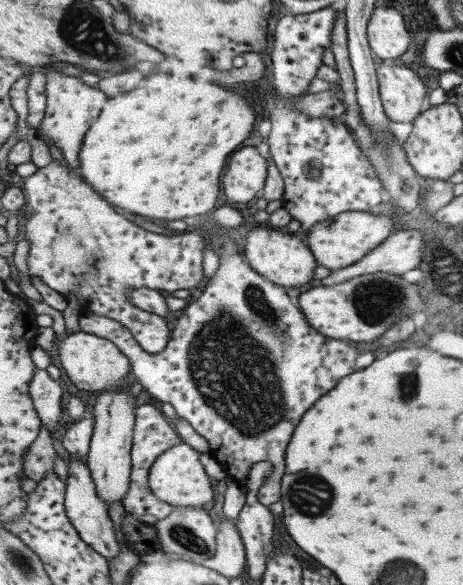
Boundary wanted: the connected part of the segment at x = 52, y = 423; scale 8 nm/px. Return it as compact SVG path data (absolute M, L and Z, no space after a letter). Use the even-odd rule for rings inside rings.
M37 369L34 382L30 386L31 397L34 398L35 408L42 418L43 424L55 434L64 428L63 406L64 386L57 380L53 380L46 369Z

